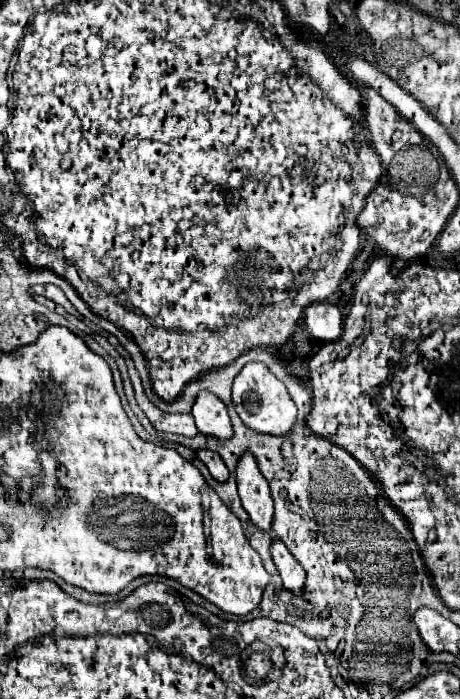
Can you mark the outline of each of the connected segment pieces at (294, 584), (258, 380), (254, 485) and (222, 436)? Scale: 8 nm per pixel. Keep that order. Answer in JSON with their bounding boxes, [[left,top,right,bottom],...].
[[271,540,305,594],[233,362,297,436],[237,452,273,532],[193,394,233,440]]

